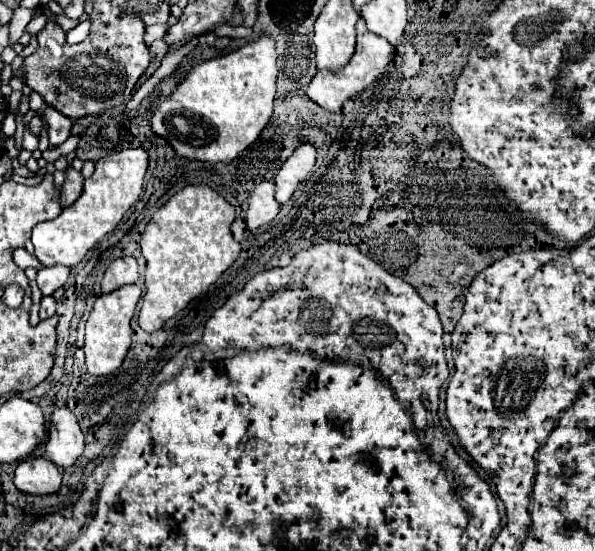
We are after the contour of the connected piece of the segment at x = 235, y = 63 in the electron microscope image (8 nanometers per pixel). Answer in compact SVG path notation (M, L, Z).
M262 36L246 46L196 64L174 94L154 112L152 130L166 138L176 154L202 162L232 162L258 140L272 118L278 54L274 40Z

